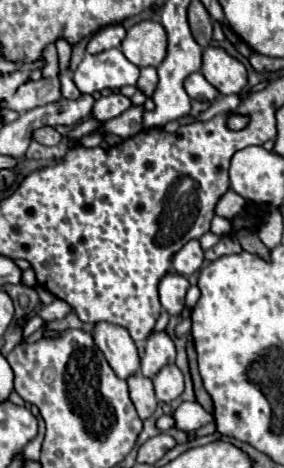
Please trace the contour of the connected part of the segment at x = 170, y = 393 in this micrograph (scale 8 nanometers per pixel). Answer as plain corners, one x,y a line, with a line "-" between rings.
176,365
162,367
160,373
154,377
154,389
158,401
170,403
184,391
184,375

